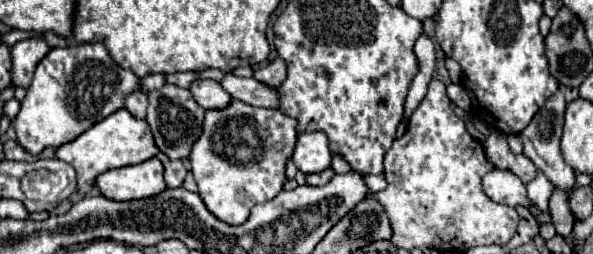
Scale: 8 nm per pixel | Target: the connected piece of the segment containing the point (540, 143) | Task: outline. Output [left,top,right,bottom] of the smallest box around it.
[521,90,575,190]

